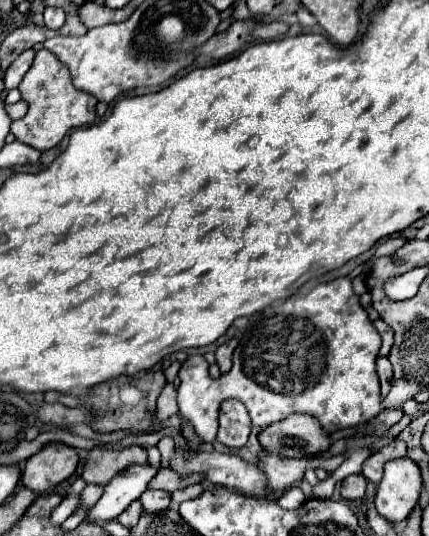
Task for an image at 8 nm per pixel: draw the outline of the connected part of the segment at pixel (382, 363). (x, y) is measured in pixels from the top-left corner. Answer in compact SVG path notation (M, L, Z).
M379 356L376 360L376 368L381 380L381 394L385 396L385 392L389 392L389 386L391 386L391 376L393 376L393 370L391 370L391 364L387 357Z

